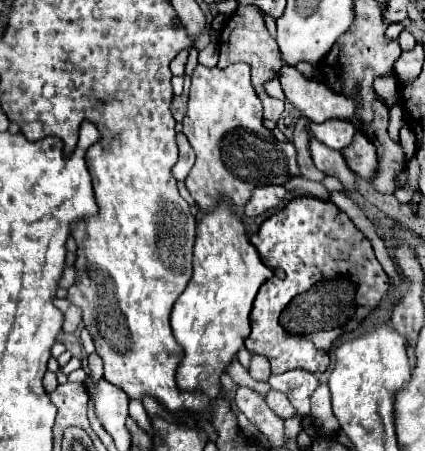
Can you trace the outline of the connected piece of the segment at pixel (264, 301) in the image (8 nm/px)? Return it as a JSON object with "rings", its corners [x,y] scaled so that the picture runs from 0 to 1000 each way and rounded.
{"rings":[[[699,437],[666,468],[619,490],[609,517],[591,525],[591,539],[609,557],[614,579],[633,596],[642,596],[642,614],[614,632],[600,659],[591,690],[591,738],[576,752],[576,769],[591,783],[624,787],[638,805],[642,827],[671,827],[680,818],[760,827],[774,809],[769,778],[779,761],[807,743],[802,738],[675,743],[671,729],[652,721],[652,703],[661,698],[661,685],[680,676],[680,659],[718,650],[727,632],[746,632],[765,619],[793,619],[802,601],[835,627],[840,636],[835,659],[864,659],[864,676],[854,681],[875,692],[915,641],[915,614],[906,610],[896,583],[882,574],[873,539],[831,499],[816,472],[793,463],[779,446],[732,437]]]}

